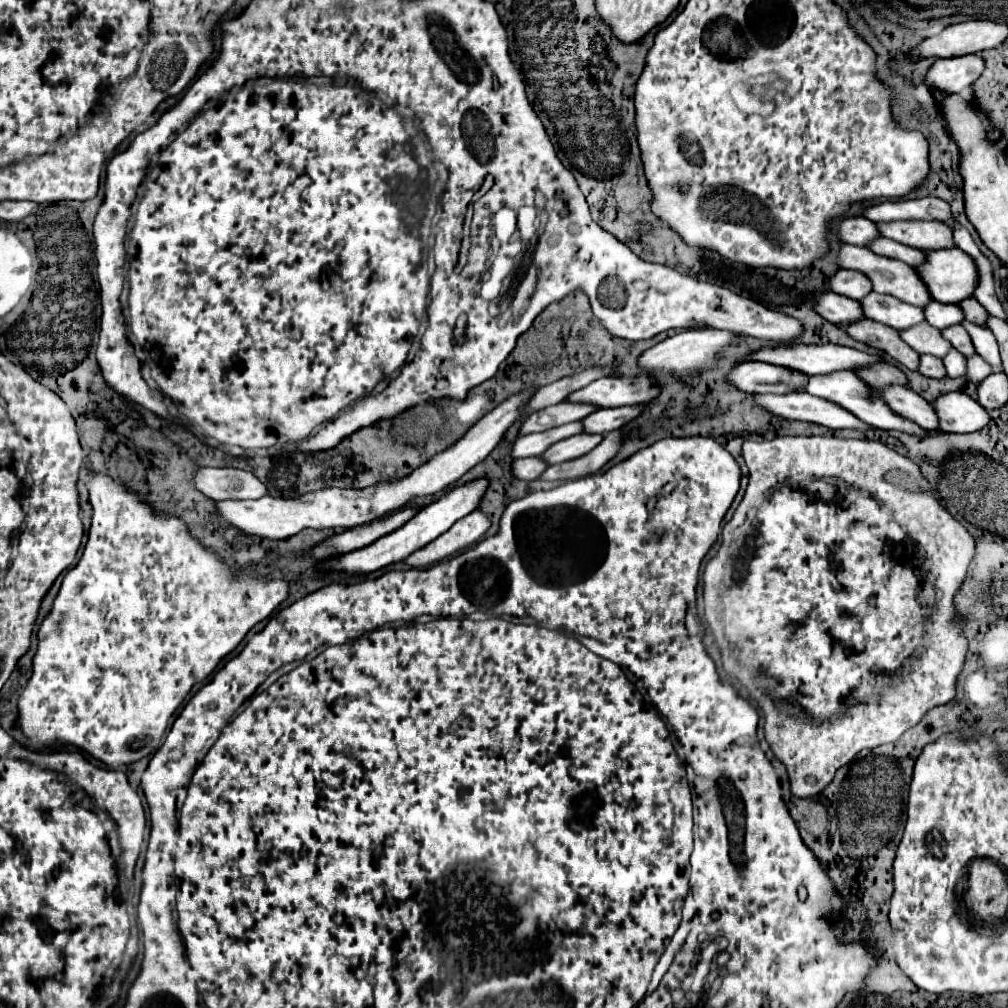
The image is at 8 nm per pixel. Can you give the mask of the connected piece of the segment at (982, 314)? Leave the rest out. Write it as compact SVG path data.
M968 297L968 299L960 301L958 305L960 305L966 321L972 321L972 323L976 323L976 325L984 325L984 321L986 321L986 317L988 317L988 311L986 311L974 297Z

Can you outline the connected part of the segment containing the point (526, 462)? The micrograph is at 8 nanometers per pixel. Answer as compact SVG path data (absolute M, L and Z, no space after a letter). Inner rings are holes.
M526 457L526 459L516 459L512 463L512 473L518 479L532 481L532 479L538 479L546 467L548 467L548 463L542 457Z

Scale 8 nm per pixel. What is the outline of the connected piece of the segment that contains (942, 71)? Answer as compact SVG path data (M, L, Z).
M964 55L952 59L938 59L928 69L924 85L936 101L942 101L948 95L960 93L970 87L980 73L984 71L984 59L980 55Z

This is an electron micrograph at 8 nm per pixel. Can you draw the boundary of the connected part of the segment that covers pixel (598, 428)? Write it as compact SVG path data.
M614 407L614 409L598 409L596 413L582 419L586 433L610 433L624 427L628 421L634 421L640 415L640 407Z

